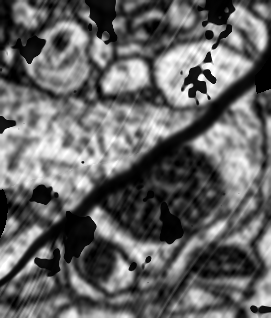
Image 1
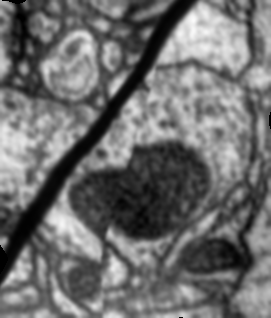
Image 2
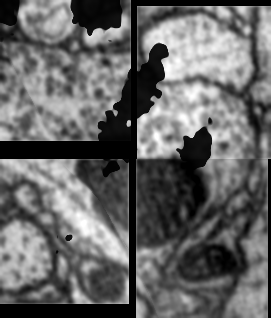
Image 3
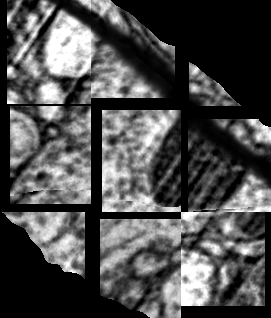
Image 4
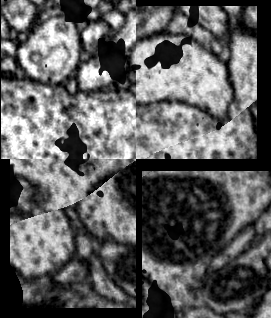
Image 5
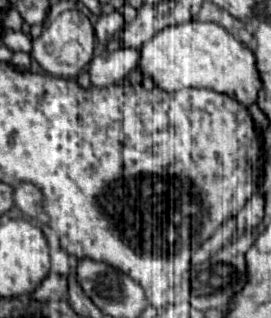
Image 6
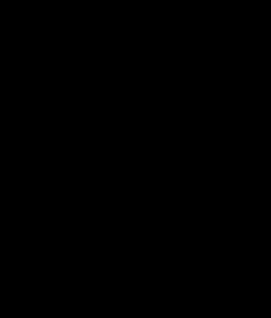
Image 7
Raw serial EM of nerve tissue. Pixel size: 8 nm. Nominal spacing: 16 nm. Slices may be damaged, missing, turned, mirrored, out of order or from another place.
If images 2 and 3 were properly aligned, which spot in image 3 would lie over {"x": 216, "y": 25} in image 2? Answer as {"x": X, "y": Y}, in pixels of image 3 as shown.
{"x": 223, "y": 41}

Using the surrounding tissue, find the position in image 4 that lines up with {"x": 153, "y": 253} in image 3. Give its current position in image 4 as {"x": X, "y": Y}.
{"x": 251, "y": 183}

